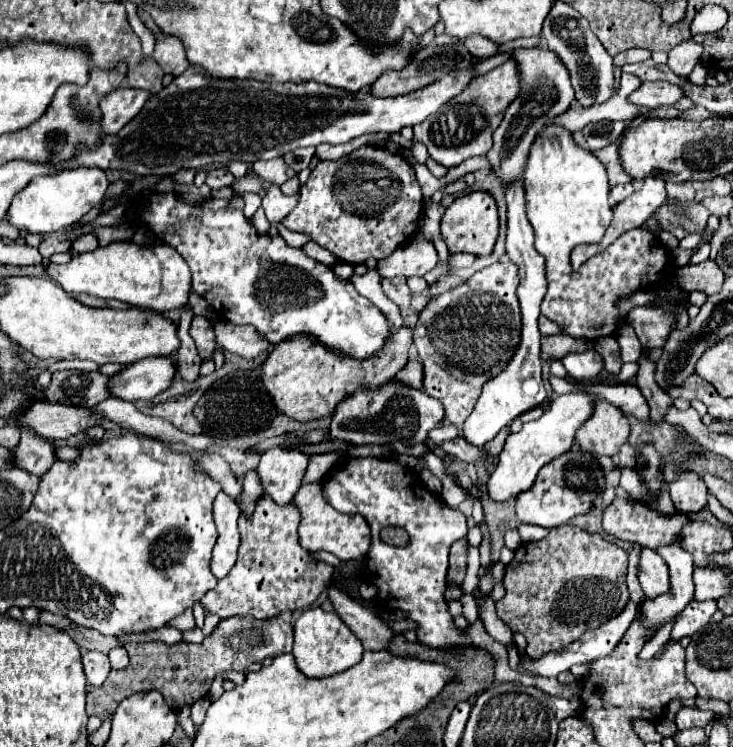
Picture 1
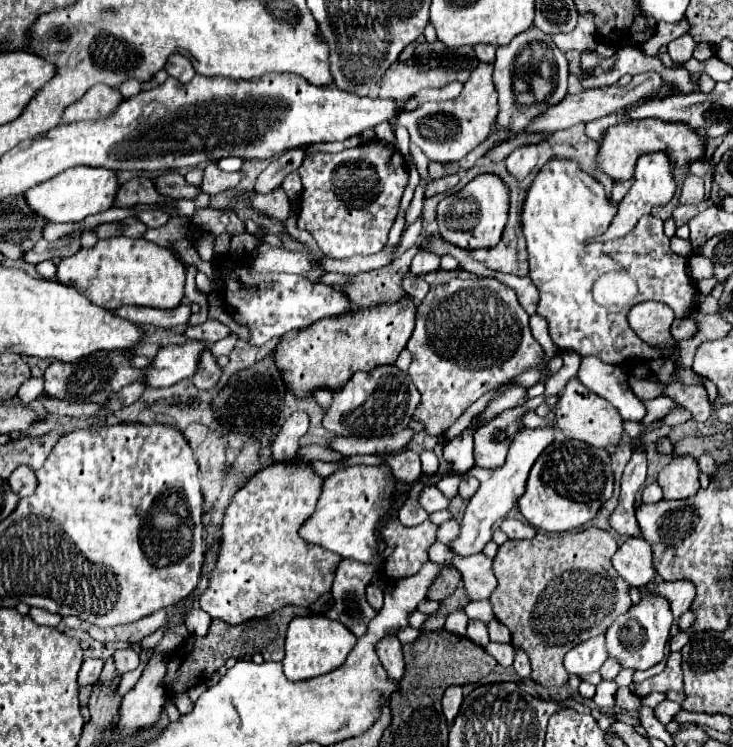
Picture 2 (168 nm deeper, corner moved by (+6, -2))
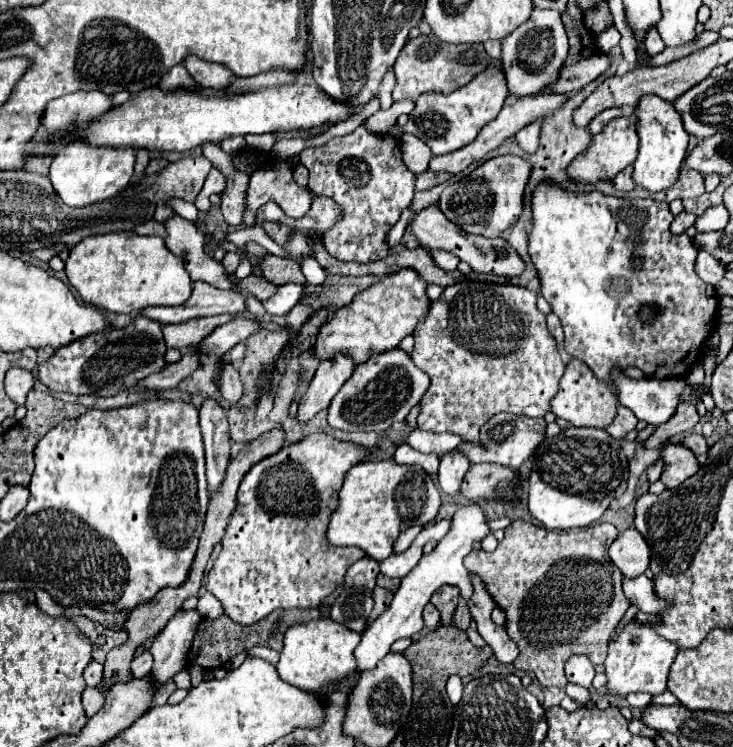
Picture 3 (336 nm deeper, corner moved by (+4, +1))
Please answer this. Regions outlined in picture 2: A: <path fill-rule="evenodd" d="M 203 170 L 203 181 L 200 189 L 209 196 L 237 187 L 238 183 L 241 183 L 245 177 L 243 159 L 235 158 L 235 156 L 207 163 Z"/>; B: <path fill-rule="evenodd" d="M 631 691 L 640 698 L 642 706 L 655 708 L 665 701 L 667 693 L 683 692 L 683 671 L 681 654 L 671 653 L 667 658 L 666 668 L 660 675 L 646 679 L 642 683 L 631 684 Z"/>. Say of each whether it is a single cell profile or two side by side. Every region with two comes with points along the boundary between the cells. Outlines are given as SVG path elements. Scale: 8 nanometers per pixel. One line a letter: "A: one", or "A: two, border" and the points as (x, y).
A: two, border (217, 162), (220, 167), (227, 171), (242, 168)
B: two, border (665, 694), (661, 691), (652, 691), (638, 697)

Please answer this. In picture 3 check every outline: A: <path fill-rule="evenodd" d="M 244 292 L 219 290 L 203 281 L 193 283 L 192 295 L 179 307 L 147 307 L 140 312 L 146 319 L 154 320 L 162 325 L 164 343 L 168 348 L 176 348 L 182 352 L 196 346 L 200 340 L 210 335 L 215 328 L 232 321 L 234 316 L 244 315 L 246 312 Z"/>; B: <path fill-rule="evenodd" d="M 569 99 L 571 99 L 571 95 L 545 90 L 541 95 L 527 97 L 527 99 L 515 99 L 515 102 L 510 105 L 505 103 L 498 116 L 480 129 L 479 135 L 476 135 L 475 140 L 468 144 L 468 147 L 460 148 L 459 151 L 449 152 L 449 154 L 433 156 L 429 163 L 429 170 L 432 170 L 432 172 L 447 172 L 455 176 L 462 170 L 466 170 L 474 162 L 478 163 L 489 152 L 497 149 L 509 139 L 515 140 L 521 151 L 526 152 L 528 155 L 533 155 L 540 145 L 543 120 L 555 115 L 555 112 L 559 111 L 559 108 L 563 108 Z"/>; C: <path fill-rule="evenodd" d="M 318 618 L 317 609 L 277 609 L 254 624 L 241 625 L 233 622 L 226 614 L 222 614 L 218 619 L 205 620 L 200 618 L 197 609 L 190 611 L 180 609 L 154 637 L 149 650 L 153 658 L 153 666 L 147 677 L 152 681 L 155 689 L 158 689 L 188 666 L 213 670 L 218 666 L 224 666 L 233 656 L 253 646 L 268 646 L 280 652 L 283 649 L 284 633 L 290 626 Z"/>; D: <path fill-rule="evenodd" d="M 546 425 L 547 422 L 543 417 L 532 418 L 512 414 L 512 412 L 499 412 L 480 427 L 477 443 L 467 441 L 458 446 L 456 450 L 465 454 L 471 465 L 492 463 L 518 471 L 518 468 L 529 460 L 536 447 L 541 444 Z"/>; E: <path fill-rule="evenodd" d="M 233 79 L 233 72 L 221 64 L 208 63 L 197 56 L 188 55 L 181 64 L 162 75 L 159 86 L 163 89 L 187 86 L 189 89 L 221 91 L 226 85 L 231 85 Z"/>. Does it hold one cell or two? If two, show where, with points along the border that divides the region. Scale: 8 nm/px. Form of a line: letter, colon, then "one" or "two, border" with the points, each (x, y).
A: two, border (233, 316), (229, 313), (220, 313), (191, 317), (183, 321), (162, 325)
B: two, border (541, 122), (529, 123), (522, 127), (513, 138)
C: two, border (201, 619), (198, 622), (198, 627), (195, 630), (190, 648), (186, 654), (188, 665)
D: one
E: two, border (181, 63), (189, 75), (198, 87)

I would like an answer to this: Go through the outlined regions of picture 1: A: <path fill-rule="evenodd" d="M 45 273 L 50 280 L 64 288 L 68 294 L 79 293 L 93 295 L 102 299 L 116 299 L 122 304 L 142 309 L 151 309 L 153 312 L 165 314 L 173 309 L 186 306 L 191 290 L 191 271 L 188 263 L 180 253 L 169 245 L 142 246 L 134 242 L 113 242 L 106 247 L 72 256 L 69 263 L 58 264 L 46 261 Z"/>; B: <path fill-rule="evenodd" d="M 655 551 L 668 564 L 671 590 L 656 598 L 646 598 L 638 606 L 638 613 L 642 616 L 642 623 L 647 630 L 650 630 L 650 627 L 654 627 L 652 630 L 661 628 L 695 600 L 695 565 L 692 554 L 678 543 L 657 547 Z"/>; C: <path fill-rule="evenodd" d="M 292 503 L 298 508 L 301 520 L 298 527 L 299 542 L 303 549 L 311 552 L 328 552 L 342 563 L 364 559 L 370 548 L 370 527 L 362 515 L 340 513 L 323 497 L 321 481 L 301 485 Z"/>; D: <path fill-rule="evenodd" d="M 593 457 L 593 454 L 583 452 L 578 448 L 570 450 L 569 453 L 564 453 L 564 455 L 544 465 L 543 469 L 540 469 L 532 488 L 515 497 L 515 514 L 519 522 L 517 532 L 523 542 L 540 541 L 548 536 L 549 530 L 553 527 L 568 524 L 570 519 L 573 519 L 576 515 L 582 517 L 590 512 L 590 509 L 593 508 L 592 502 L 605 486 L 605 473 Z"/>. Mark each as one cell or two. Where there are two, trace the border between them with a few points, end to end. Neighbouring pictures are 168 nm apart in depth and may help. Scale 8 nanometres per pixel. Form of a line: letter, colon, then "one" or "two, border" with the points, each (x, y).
A: one
B: one
C: one
D: two, border (519, 524), (536, 524), (548, 530)

